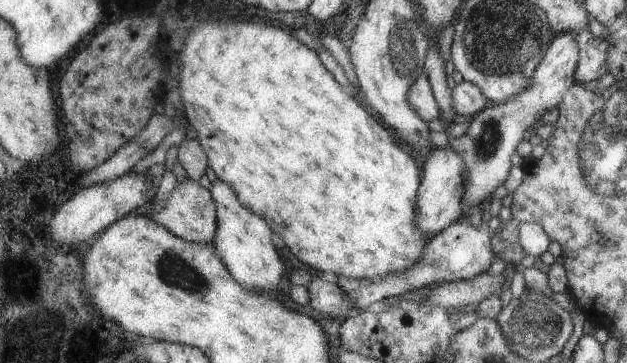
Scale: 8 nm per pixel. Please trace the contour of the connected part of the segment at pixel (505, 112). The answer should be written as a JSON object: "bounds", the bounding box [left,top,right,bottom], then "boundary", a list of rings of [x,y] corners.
{"bounds":[448,31,578,217],"boundary":[[[566,31],[556,33],[553,43],[546,48],[546,57],[534,68],[532,80],[522,92],[502,104],[489,104],[468,119],[468,129],[462,136],[448,137],[449,148],[462,157],[465,165],[465,195],[461,199],[461,217],[470,206],[482,209],[487,204],[482,198],[488,198],[488,194],[495,190],[498,184],[505,182],[510,170],[508,158],[514,152],[518,140],[522,138],[524,128],[539,125],[540,116],[550,108],[557,107],[562,96],[575,83],[573,75],[578,63],[575,34]]]}

